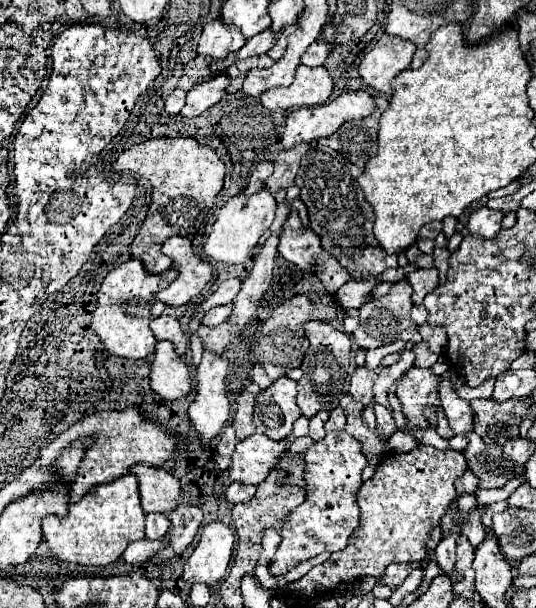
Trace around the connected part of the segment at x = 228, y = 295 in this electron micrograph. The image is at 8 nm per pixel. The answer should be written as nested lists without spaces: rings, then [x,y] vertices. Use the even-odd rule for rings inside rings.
[[[235,277],[235,279],[227,279],[227,281],[223,281],[221,285],[219,285],[219,289],[215,291],[215,293],[211,293],[199,307],[197,307],[197,311],[209,311],[211,307],[217,307],[219,303],[231,303],[235,297],[237,297],[237,293],[239,293],[239,289],[241,289],[241,279],[239,277]]]

